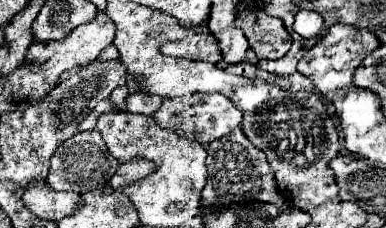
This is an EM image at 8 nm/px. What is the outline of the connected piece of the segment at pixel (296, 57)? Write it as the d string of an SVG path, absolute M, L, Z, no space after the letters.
M294 37L292 39L291 48L284 57L274 61L259 60L256 64L257 67L277 76L286 76L294 73L297 70L298 62L310 49L306 49L304 53L296 53L296 51L292 53L292 49L294 49Z

